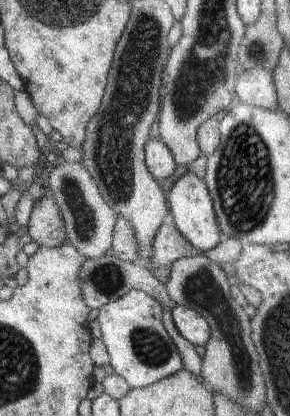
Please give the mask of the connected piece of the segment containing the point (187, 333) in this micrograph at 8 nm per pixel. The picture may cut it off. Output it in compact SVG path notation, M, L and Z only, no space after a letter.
M174 305L172 311L172 322L178 332L192 346L205 347L210 340L210 325L199 311L195 311L190 306Z

